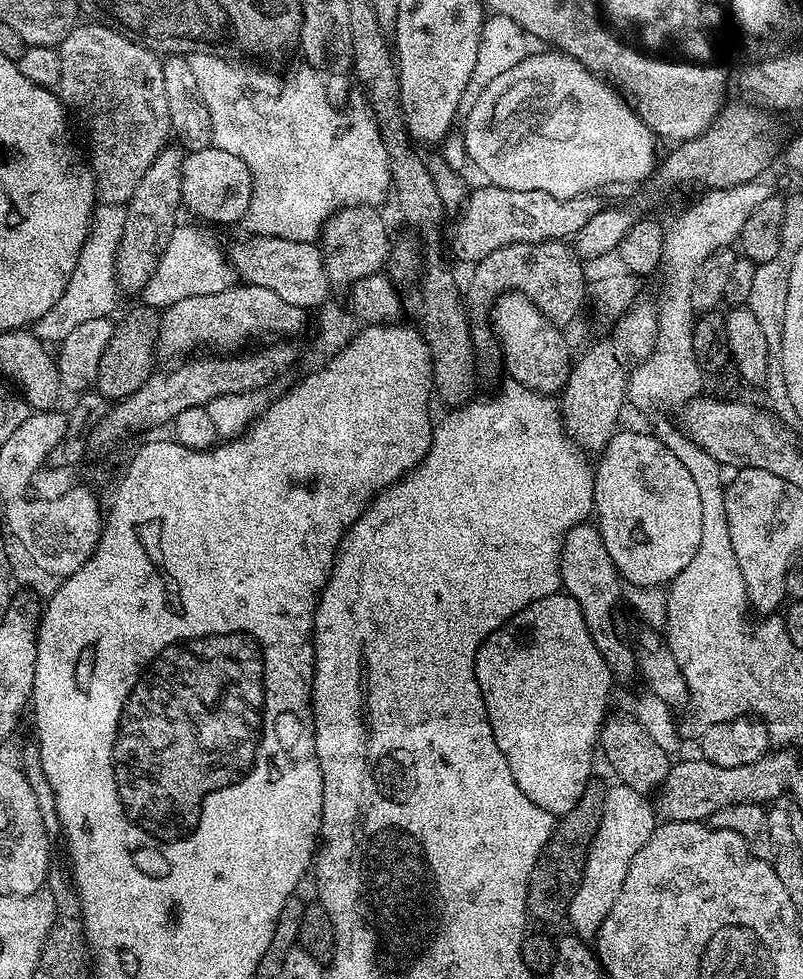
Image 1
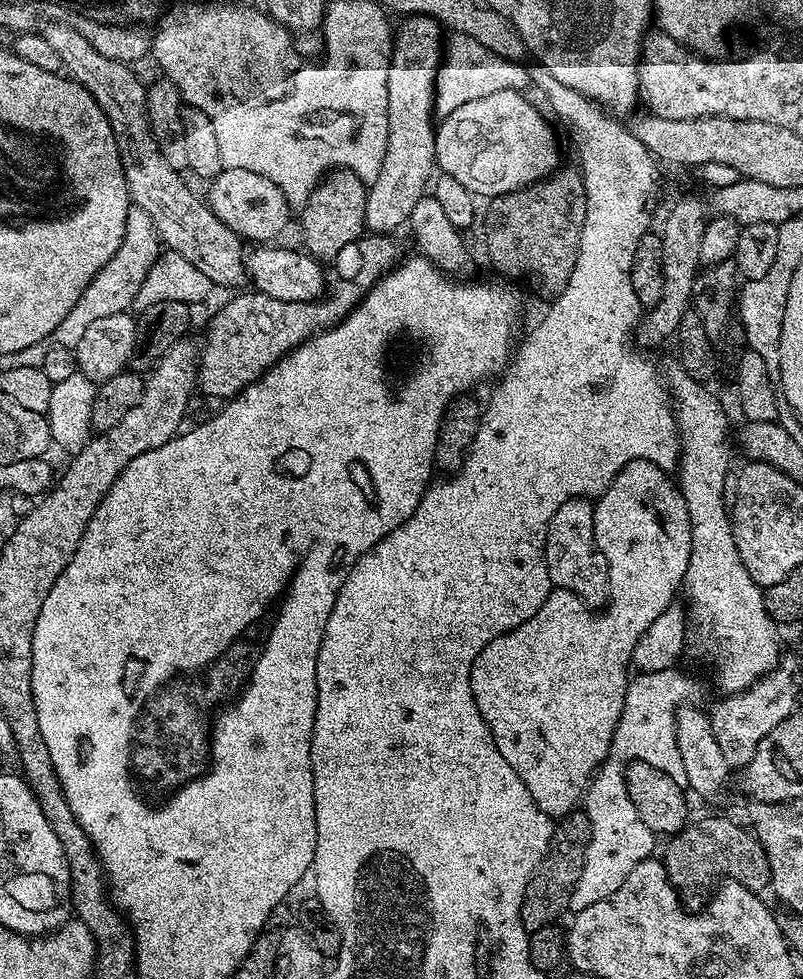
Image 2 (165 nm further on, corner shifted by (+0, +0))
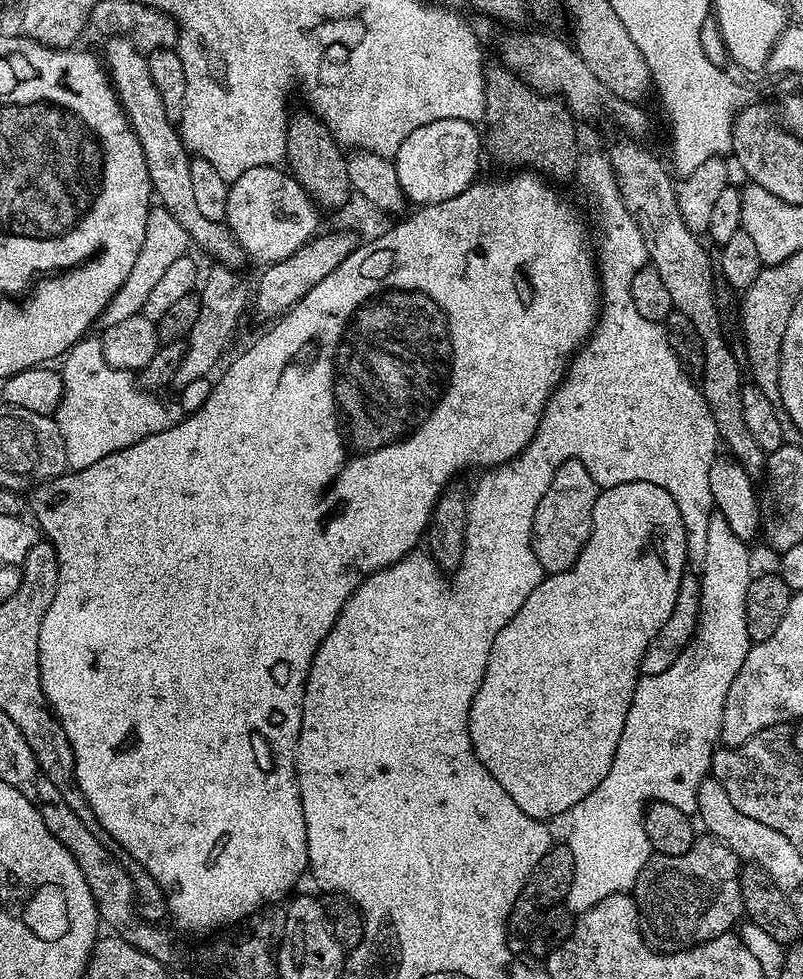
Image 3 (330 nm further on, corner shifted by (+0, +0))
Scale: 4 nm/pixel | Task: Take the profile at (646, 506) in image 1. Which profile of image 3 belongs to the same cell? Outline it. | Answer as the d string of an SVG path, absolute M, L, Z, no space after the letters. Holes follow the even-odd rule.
M622 482L622 486L614 486L613 488L605 488L599 493L592 507L592 533L586 542L586 546L581 550L580 557L574 562L572 571L570 572L553 572L545 575L543 579L537 583L536 588L530 594L530 598L526 598L526 602L522 602L522 610L518 610L518 614L514 614L514 618L504 621L502 630L498 634L498 638L494 638L494 646L490 650L490 658L486 662L486 670L482 682L478 686L478 690L474 694L474 702L470 706L470 714L468 715L468 733L472 739L472 748L476 752L476 756L482 762L482 766L486 766L486 770L490 770L490 774L494 774L494 778L502 790L506 790L506 794L510 794L510 798L514 798L514 802L518 802L518 808L522 810L522 814L530 814L530 818L552 822L555 816L571 813L574 806L578 806L578 802L582 802L582 798L586 798L586 794L590 794L590 790L594 790L594 786L598 786L598 782L602 782L602 778L606 778L606 774L610 770L610 766L614 762L614 754L618 750L618 738L622 738L622 730L626 726L626 714L630 714L630 706L632 699L636 693L636 683L641 678L640 663L643 656L647 652L648 645L653 638L662 630L662 626L666 624L666 620L670 618L671 611L674 610L675 599L678 598L679 586L682 582L683 574L686 571L687 564L687 548L686 548L686 532L683 529L684 519L678 510L678 506L674 502L674 498L670 498L670 494L666 494L666 490L662 490L662 486L654 486L654 482Z

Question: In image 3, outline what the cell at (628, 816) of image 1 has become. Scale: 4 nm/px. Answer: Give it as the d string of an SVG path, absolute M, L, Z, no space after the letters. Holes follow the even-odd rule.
M713 511L712 521L710 522L710 531L706 544L702 547L705 554L704 565L699 570L701 582L701 594L704 595L703 620L700 620L700 635L696 637L695 644L692 644L691 651L685 652L684 656L677 657L677 660L668 670L662 674L654 674L653 676L641 675L638 683L636 683L636 693L632 699L630 706L630 714L626 714L626 726L622 730L622 738L618 738L618 750L614 754L614 762L610 766L610 770L606 774L606 778L602 778L602 782L598 782L598 786L594 786L594 790L590 790L590 794L586 794L586 798L582 798L582 802L578 802L578 806L574 806L570 813L572 819L572 829L568 832L566 843L568 849L574 854L574 882L568 891L566 907L569 912L579 914L590 910L598 902L602 902L602 898L610 898L612 894L619 892L628 892L635 885L636 879L642 874L644 867L648 865L650 857L653 855L650 842L646 838L646 830L644 829L644 810L649 802L661 800L667 804L680 804L680 792L676 789L676 784L689 784L695 786L701 783L710 772L712 767L712 754L718 747L720 731L722 730L722 710L726 706L726 690L729 680L736 673L736 668L739 668L740 660L743 659L745 650L744 637L744 599L748 593L748 584L754 578L752 572L752 564L748 561L748 547L745 541L740 540L737 534L731 530L730 526L724 520L724 516L719 511Z

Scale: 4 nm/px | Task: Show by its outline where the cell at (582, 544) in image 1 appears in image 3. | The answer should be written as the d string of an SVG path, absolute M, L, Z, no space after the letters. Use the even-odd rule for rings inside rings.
M567 460L558 466L550 490L542 494L532 519L532 549L536 563L545 573L570 572L592 533L592 507L598 485L590 469L580 460Z

